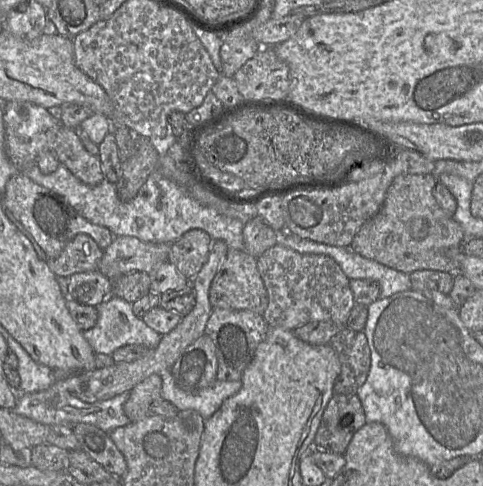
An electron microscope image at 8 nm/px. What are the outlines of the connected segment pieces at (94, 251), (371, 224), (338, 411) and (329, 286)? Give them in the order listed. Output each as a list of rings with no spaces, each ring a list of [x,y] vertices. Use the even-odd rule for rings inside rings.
[[[79,234],[63,248],[56,258],[47,259],[50,270],[57,276],[97,271],[103,250],[89,236]]]
[[[432,174],[397,176],[387,190],[381,209],[360,228],[349,248],[407,274],[418,270],[457,274],[457,255],[462,252],[464,231],[436,201],[433,193],[436,183],[437,177]]]
[[[334,394],[323,412],[313,447],[343,454],[355,432],[366,423],[361,400],[356,394]]]
[[[277,243],[256,261],[268,293],[268,306],[263,318],[270,327],[294,331],[309,322],[319,321],[346,325],[356,301],[350,279],[334,259],[321,254],[302,254]]]

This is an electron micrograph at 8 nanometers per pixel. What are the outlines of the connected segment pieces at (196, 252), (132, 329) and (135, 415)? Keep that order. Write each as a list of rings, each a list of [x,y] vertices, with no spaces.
[[[193,229],[171,243],[168,262],[192,280],[207,262],[214,240],[203,230]]]
[[[110,295],[102,304],[94,307],[98,311],[97,322],[91,329],[83,331],[83,336],[94,353],[112,355],[116,349],[127,345],[143,345],[154,350],[159,345],[162,335],[133,313],[132,303]]]
[[[153,374],[137,384],[124,404],[124,412],[130,422],[137,422],[151,414],[152,402],[161,397],[162,378]]]

